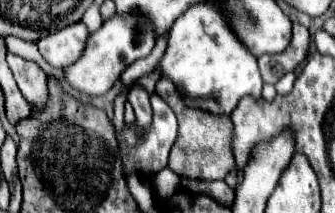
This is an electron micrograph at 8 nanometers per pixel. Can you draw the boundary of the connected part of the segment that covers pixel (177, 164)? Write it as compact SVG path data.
M161 77L157 81L155 93L167 101L173 113L179 119L179 137L169 155L169 169L185 179L201 179L201 181L215 181L225 179L225 175L235 167L233 151L231 151L231 137L233 137L233 123L229 117L215 117L213 113L205 113L201 109L189 109L181 101L181 93L173 81Z

